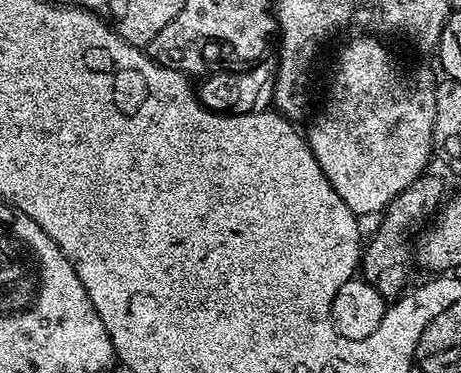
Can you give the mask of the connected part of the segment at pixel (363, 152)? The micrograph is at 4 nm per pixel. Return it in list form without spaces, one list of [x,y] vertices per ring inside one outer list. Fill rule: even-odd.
[[[358,35],[355,41],[350,41],[342,49],[342,54],[338,57],[338,62],[334,65],[334,78],[330,81],[330,90],[326,93],[326,110],[318,117],[318,125],[314,125],[308,132],[310,149],[316,155],[316,163],[320,163],[320,171],[332,183],[336,195],[348,203],[348,207],[356,215],[362,213],[381,214],[386,206],[394,202],[403,191],[407,189],[412,182],[418,180],[427,172],[426,164],[432,161],[432,150],[434,148],[434,120],[436,119],[436,95],[434,94],[436,85],[432,80],[430,82],[430,73],[426,69],[418,69],[415,73],[406,74],[398,66],[398,61],[381,45],[379,38],[374,35]]]

